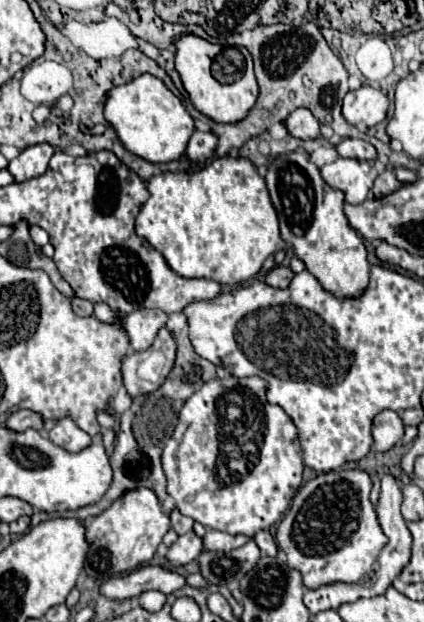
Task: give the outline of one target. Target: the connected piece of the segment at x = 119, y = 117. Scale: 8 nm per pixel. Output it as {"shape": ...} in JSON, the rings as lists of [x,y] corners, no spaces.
{"shape":[[[148,73],[120,85],[118,89],[110,89],[110,93],[106,93],[104,117],[114,127],[126,149],[150,163],[180,159],[194,131],[194,119],[184,109],[180,99],[160,79]]]}

